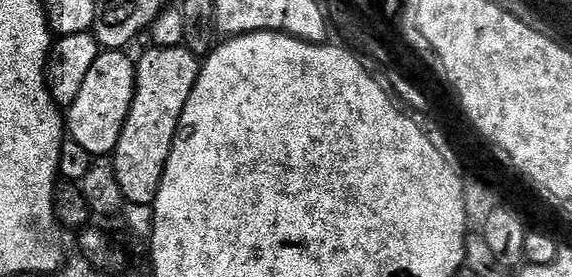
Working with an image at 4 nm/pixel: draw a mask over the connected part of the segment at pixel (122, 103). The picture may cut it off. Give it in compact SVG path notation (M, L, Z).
M123 49L100 50L97 61L93 61L93 69L89 69L81 85L81 93L77 93L77 101L73 101L73 105L65 111L69 139L81 145L93 157L107 157L114 152L121 137L121 129L125 129L125 121L131 112L131 102L135 100L137 63L127 54Z

